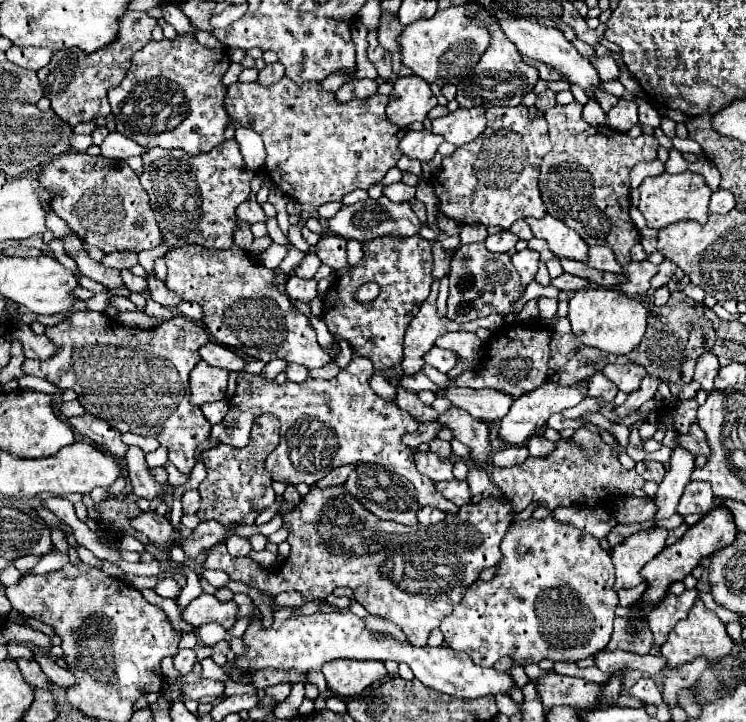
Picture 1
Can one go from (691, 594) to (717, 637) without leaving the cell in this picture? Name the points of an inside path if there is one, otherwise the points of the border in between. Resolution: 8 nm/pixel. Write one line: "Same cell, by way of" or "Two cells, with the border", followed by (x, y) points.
Two cells, with the border (661, 647), (666, 643), (669, 631), (679, 621), (687, 618), (689, 611), (694, 607), (695, 601), (699, 598)

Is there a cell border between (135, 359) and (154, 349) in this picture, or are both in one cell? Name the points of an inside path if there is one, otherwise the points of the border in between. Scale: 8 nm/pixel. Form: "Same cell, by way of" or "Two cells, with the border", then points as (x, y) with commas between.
Same cell, by way of (144, 354)

